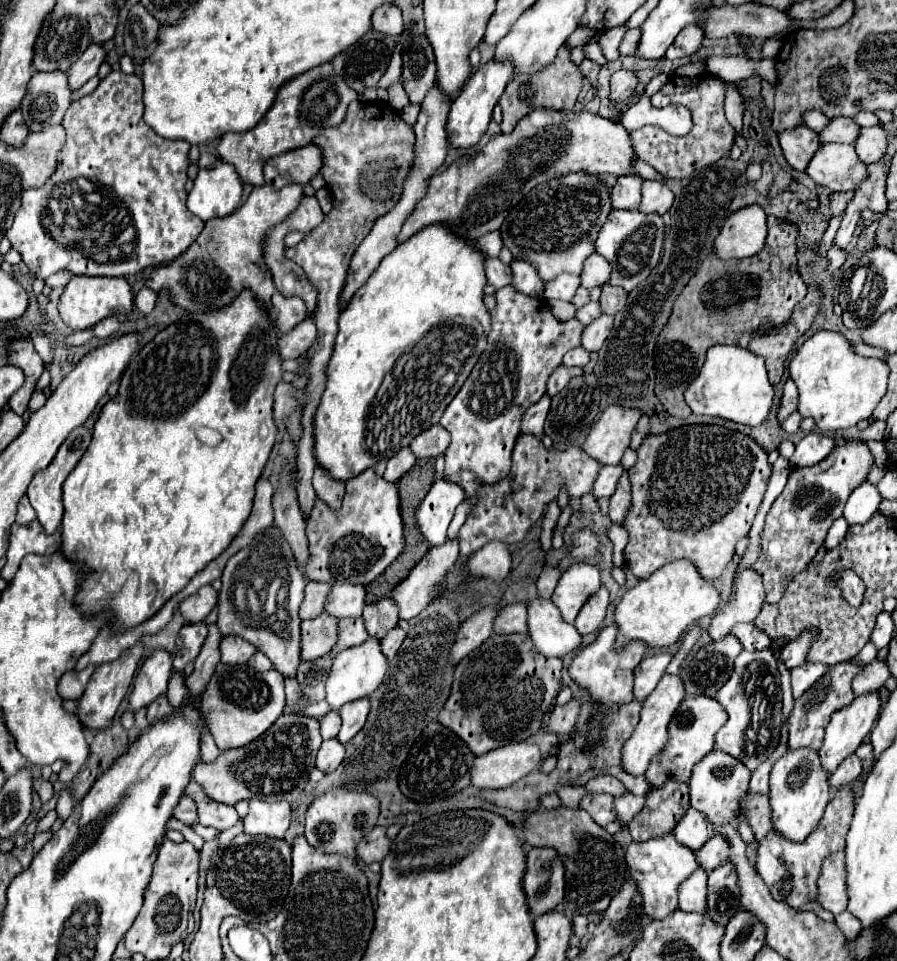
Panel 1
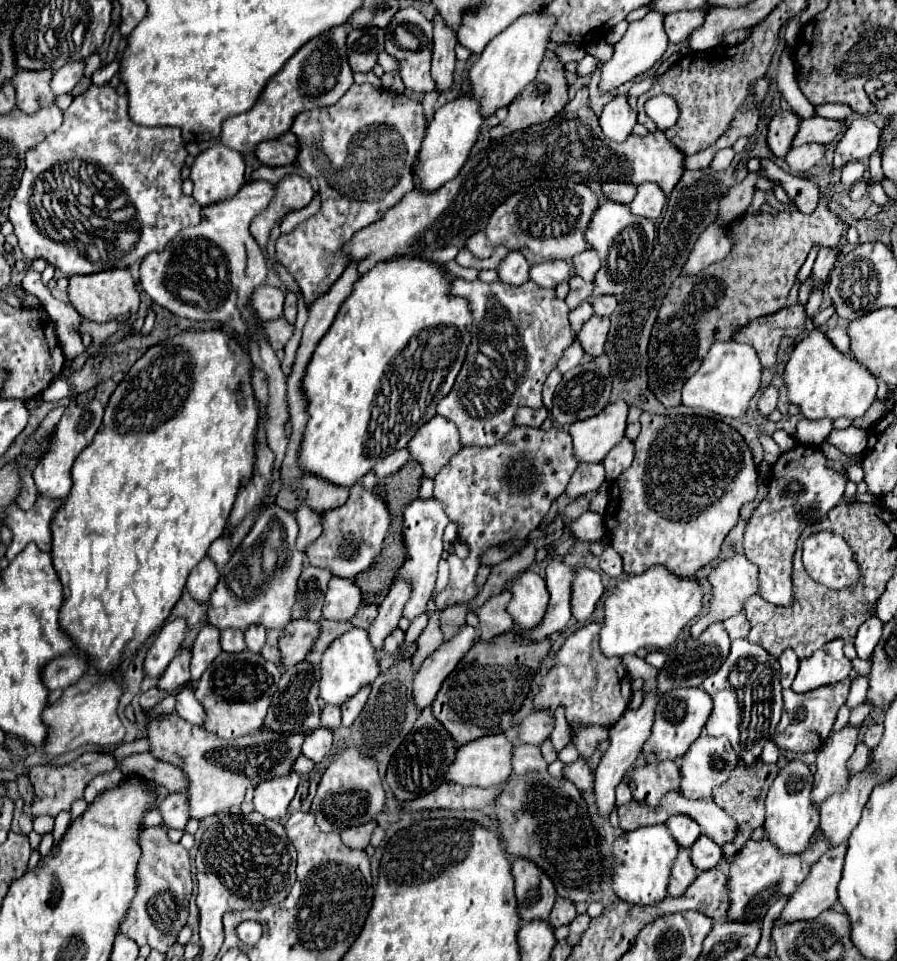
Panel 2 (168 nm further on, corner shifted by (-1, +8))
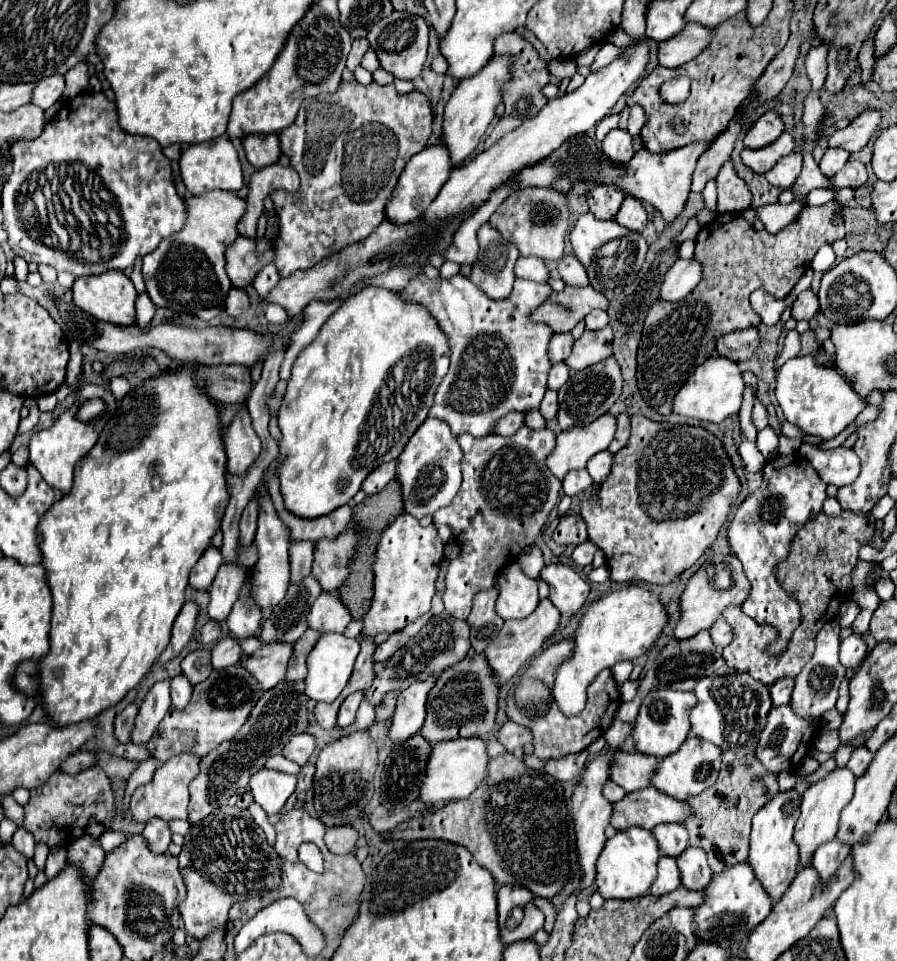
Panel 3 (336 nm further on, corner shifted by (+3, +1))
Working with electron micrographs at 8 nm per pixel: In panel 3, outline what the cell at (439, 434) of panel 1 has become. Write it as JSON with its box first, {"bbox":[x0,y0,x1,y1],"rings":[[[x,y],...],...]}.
{"bbox":[395,418,461,518],"rings":[[[425,418],[421,430],[409,438],[409,446],[397,458],[395,480],[403,490],[403,510],[415,518],[423,518],[447,506],[461,486],[461,458],[461,446],[449,426],[437,418]]]}

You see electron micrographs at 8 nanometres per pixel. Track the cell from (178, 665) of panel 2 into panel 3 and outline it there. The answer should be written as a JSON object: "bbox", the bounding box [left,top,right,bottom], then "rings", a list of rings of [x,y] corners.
{"bbox":[131,680,171,744],"rings":[[[169,680],[157,682],[149,690],[143,706],[139,708],[139,714],[135,718],[135,726],[131,730],[131,742],[133,744],[147,744],[149,738],[155,734],[161,718],[167,714],[169,708],[171,708]]]}

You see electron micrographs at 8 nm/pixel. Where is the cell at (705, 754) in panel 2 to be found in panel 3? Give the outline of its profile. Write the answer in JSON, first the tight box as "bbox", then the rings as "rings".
{"bbox":[651,736,721,802],"rings":[[[689,736],[681,744],[681,750],[677,750],[677,754],[669,754],[669,758],[659,760],[659,766],[651,778],[651,784],[659,792],[685,802],[689,796],[697,796],[705,788],[713,786],[719,770],[721,770],[721,750],[717,746],[713,746],[711,742],[705,742],[697,736]]]}

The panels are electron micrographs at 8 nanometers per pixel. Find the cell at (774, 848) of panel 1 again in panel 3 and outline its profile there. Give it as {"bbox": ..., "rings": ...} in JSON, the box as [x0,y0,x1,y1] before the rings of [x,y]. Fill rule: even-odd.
{"bbox":[693,862,771,944],"rings":[[[747,862],[715,874],[709,886],[703,890],[703,894],[705,894],[705,902],[701,902],[701,906],[693,910],[695,912],[693,932],[697,934],[699,942],[707,942],[707,938],[709,942],[715,942],[715,944],[741,942],[771,910],[771,900],[765,894],[763,886],[757,882]],[[707,930],[709,930],[709,936],[707,936]]]}

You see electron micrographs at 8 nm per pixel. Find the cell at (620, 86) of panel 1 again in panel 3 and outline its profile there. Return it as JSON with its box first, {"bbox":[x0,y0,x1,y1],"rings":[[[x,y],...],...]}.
{"bbox":[603,128,635,164],"rings":[[[619,128],[611,130],[603,140],[603,152],[609,158],[609,162],[613,162],[613,164],[627,164],[635,154],[629,132],[619,130]]]}

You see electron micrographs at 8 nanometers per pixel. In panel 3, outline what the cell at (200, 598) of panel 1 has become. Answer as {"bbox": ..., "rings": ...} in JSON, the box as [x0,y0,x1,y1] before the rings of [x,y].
{"bbox":[189,544,223,590],"rings":[[[211,544],[203,556],[199,558],[199,562],[193,566],[191,574],[189,574],[189,584],[195,588],[195,590],[207,590],[221,566],[223,558],[221,558],[221,552]]]}

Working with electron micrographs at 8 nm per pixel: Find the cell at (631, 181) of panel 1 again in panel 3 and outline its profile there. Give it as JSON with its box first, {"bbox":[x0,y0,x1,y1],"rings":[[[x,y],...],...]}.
{"bbox":[589,184,625,220],"rings":[[[599,184],[589,192],[589,212],[597,220],[611,220],[619,212],[623,198],[625,196],[617,186]]]}

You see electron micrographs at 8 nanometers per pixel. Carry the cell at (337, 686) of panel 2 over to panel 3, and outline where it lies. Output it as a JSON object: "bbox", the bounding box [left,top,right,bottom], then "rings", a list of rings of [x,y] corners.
{"bbox":[305,634,359,702],"rings":[[[321,634],[307,658],[305,694],[315,702],[333,702],[345,688],[357,654],[359,654],[359,640],[345,638],[343,634]]]}

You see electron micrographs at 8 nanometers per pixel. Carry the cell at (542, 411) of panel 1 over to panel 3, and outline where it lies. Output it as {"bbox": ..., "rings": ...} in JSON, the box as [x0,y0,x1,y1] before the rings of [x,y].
{"bbox":[493,412,525,436],"rings":[[[509,412],[509,414],[505,414],[503,418],[497,420],[493,432],[509,436],[509,434],[515,434],[523,426],[523,422],[525,422],[525,416],[521,412]]]}

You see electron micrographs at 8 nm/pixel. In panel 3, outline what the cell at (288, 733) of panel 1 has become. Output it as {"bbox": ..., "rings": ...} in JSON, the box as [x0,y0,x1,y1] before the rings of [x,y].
{"bbox":[131,754,199,822],"rings":[[[179,754],[169,762],[161,764],[153,776],[153,780],[145,786],[139,786],[131,798],[131,814],[137,822],[149,822],[151,818],[187,820],[187,804],[189,804],[189,782],[199,772],[199,758],[189,754]]]}

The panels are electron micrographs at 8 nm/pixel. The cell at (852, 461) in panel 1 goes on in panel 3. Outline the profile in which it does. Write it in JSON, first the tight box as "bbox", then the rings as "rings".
{"bbox":[727,454,827,656],"rings":[[[801,454],[775,456],[763,468],[763,484],[739,504],[727,528],[729,546],[741,560],[743,572],[751,582],[749,596],[741,608],[761,626],[773,626],[777,630],[777,638],[769,644],[769,656],[781,656],[787,650],[793,630],[801,622],[799,604],[779,586],[773,568],[789,554],[789,542],[797,530],[821,512],[823,500],[827,498],[825,488],[827,484]]]}

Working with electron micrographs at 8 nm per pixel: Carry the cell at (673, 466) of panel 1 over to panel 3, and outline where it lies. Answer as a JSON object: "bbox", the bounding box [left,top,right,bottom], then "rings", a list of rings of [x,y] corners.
{"bbox":[581,416,739,584],"rings":[[[631,416],[631,436],[613,456],[611,474],[599,484],[597,494],[581,504],[589,540],[595,542],[607,560],[615,582],[669,584],[683,570],[691,568],[699,556],[715,542],[731,504],[739,496],[739,478],[723,444],[705,428],[653,422],[645,416]]]}

